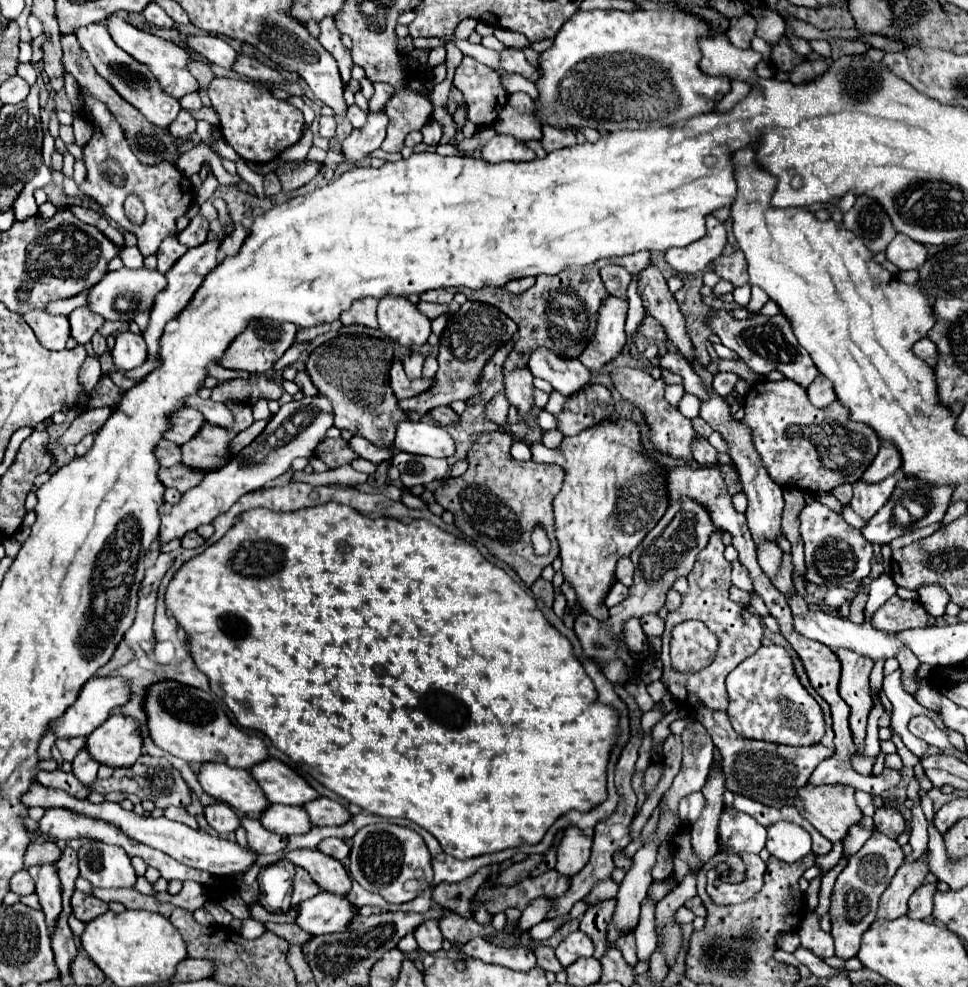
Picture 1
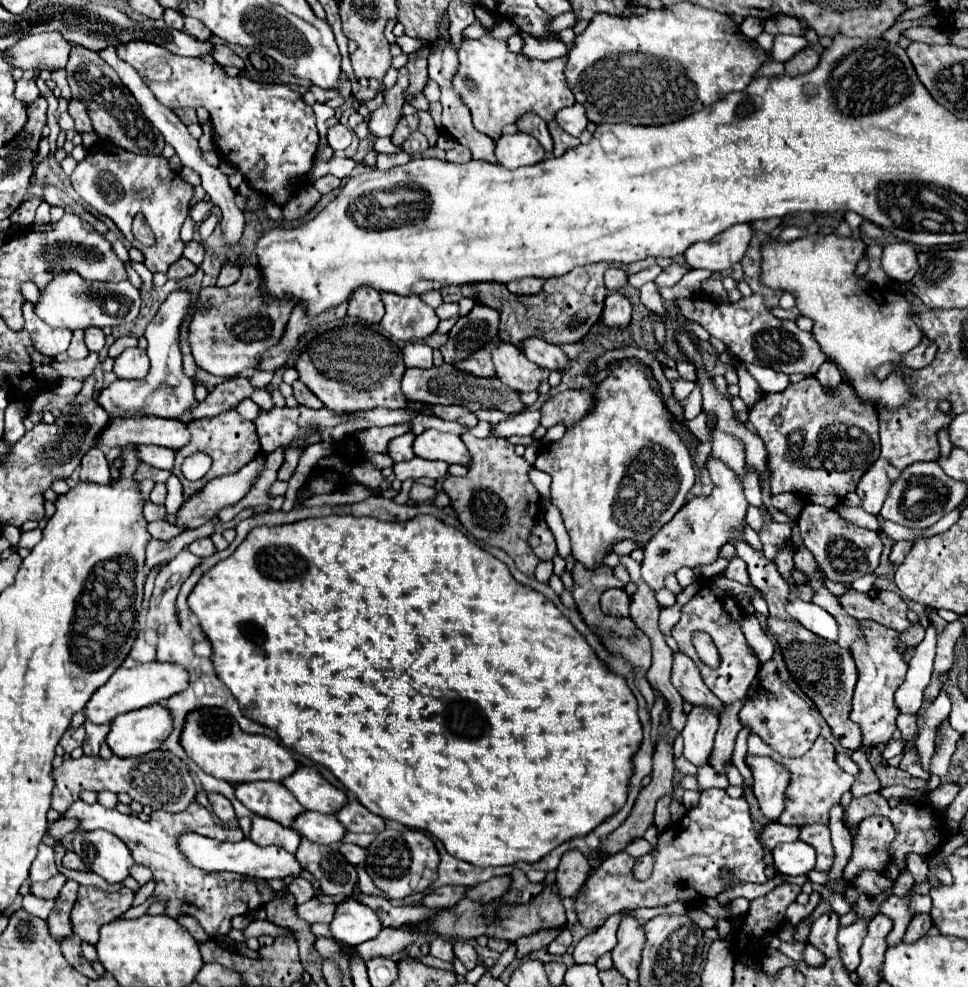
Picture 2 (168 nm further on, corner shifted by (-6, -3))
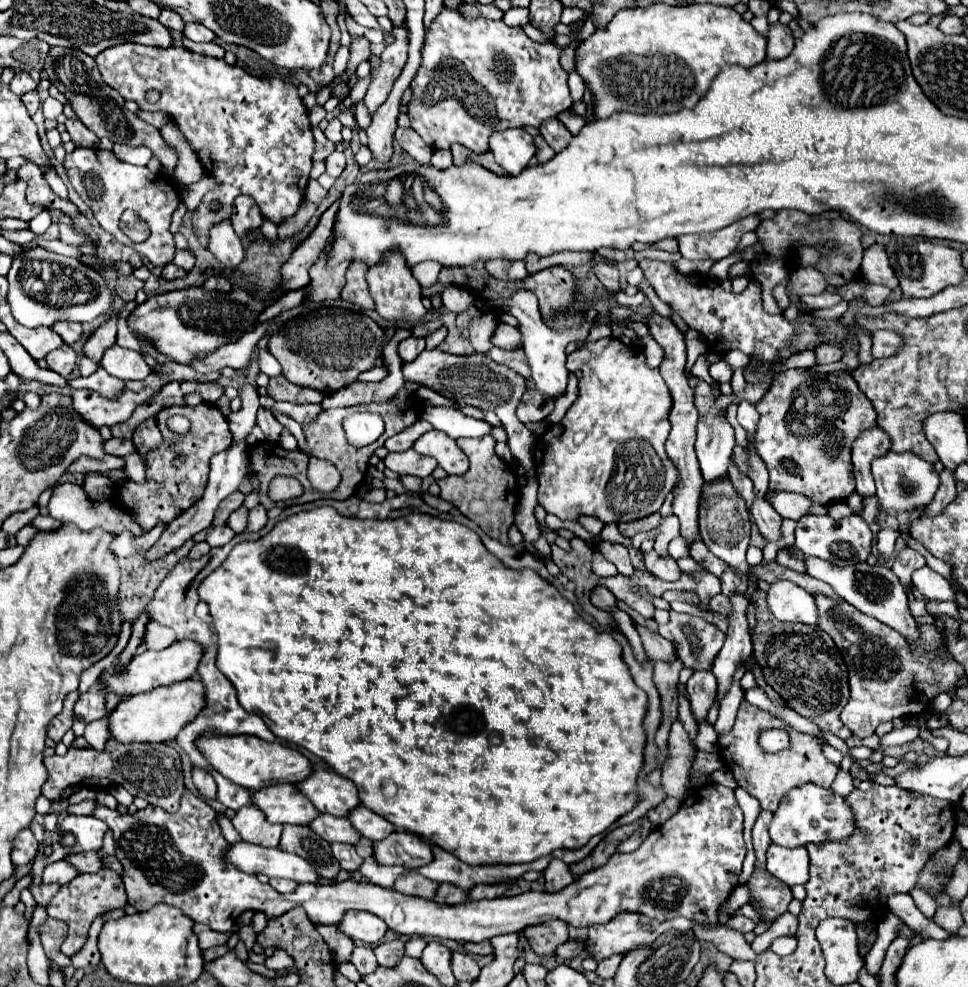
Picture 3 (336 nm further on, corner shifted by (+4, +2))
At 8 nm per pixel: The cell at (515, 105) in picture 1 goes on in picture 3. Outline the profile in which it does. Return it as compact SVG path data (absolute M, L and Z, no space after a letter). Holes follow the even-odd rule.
M541 136L535 138L535 146L537 146L537 154L535 154L535 158L537 158L539 164L545 164L547 160L551 160L551 158L555 156L555 152L549 148L549 144L547 144Z

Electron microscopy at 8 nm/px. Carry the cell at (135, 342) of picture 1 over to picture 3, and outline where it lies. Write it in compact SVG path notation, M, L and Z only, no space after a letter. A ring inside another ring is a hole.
M113 344L105 350L101 366L115 378L121 380L143 380L151 374L151 366L143 360L141 354Z

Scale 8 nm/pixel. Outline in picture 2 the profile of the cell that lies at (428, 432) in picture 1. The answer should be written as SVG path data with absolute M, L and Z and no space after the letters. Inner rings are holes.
M429 429L429 431L423 431L421 435L417 435L413 441L413 451L417 457L441 459L449 465L451 463L469 465L469 461L471 461L471 455L459 435L441 433L435 429Z

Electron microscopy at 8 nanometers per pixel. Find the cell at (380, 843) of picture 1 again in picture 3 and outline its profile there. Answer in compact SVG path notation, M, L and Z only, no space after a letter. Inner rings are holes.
M393 832L375 844L375 858L381 864L405 866L407 870L421 868L433 860L431 846L417 834Z

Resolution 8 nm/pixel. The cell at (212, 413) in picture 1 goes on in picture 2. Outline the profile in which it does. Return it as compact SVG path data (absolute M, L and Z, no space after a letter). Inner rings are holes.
M181 287L177 291L171 291L167 299L161 303L157 315L147 325L145 337L149 341L149 359L151 367L147 377L137 381L125 381L115 379L109 387L105 387L99 395L99 405L111 415L119 417L133 417L133 415L157 415L157 417L181 417L193 409L197 403L195 399L195 385L189 377L181 371L181 347L179 347L179 333L185 317L191 311L191 291L187 287Z

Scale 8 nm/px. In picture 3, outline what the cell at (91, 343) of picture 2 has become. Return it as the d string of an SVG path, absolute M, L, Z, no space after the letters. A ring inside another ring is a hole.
M59 320L59 324L53 324L53 330L63 338L65 344L77 342L83 334L83 328L79 322L67 322L67 320Z

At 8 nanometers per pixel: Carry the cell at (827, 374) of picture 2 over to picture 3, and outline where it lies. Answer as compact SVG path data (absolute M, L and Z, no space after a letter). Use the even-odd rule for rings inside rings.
M821 344L821 346L815 350L815 356L817 356L819 364L831 364L831 362L841 360L843 348L839 348L839 346L835 346L835 344Z

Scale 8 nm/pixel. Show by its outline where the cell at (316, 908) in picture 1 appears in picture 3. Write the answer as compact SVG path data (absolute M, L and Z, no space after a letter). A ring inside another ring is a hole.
M347 912L339 930L351 936L353 940L361 940L365 944L377 944L387 934L387 924L373 914L367 912Z

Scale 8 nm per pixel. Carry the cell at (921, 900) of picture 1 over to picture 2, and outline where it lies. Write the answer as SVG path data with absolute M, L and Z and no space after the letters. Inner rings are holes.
M919 913L919 915L915 915L915 917L911 919L911 923L909 923L909 927L907 927L907 933L905 933L903 941L915 941L915 939L923 937L923 935L931 929L931 925L933 925L933 919L931 919L929 913Z

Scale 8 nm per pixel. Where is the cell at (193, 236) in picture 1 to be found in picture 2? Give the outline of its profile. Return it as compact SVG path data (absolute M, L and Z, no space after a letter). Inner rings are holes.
M189 241L183 251L183 255L189 257L189 261L193 261L195 265L199 265L203 261L203 253L205 253L205 247L201 241Z

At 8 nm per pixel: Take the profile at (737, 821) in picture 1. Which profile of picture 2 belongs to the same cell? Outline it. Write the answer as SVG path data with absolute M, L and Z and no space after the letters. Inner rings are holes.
M771 823L771 825L763 827L763 831L759 833L759 841L761 841L763 845L767 845L769 849L777 847L779 843L795 841L797 837L799 837L799 827L781 825L781 823Z

